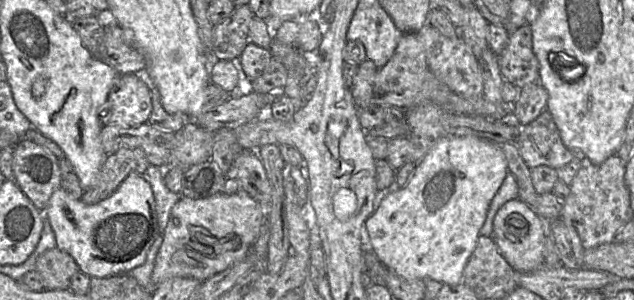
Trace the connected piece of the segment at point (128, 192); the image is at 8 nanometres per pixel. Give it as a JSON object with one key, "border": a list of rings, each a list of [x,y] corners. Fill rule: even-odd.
{"border":[[[135,172],[128,174],[109,197],[93,205],[87,205],[81,199],[73,198],[63,188],[58,188],[49,199],[44,218],[55,234],[56,247],[67,252],[76,261],[79,271],[90,278],[127,274],[142,265],[151,245],[160,234],[152,189],[142,175]]]}

